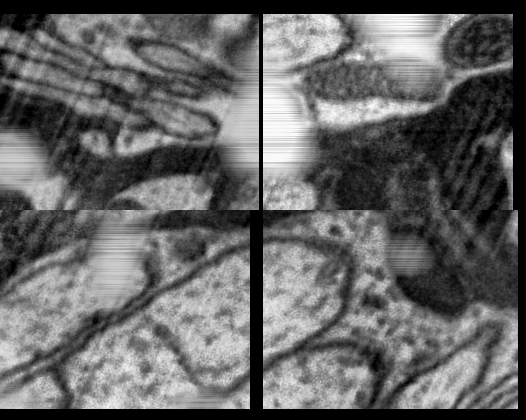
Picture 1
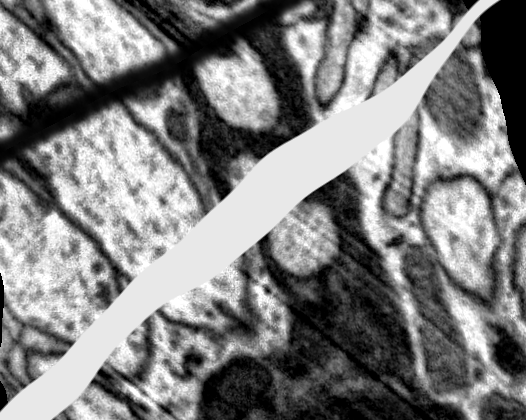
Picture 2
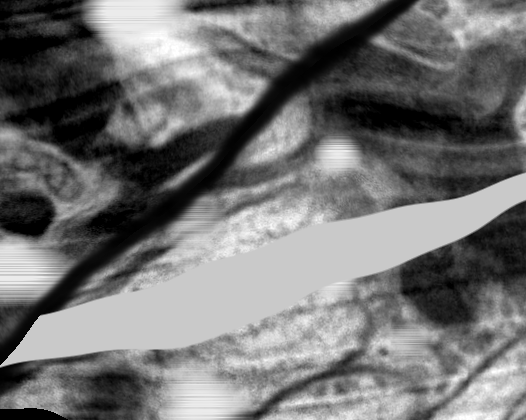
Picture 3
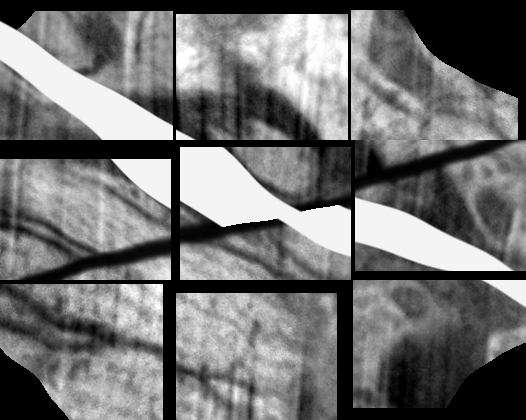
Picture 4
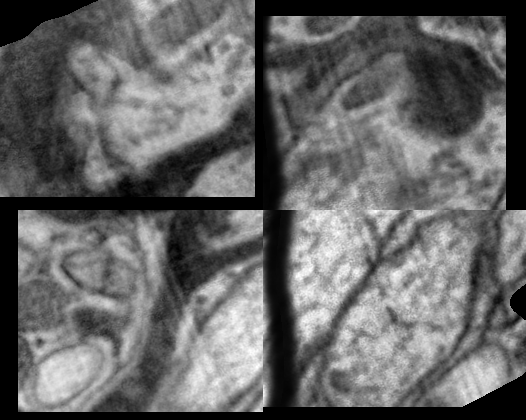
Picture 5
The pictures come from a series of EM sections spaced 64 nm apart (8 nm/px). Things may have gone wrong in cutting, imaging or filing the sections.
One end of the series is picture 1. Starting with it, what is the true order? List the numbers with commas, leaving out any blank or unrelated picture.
1, 2, 3, 4, 5

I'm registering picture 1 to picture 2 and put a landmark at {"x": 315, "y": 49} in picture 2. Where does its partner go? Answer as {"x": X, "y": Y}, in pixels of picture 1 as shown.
{"x": 143, "y": 128}

